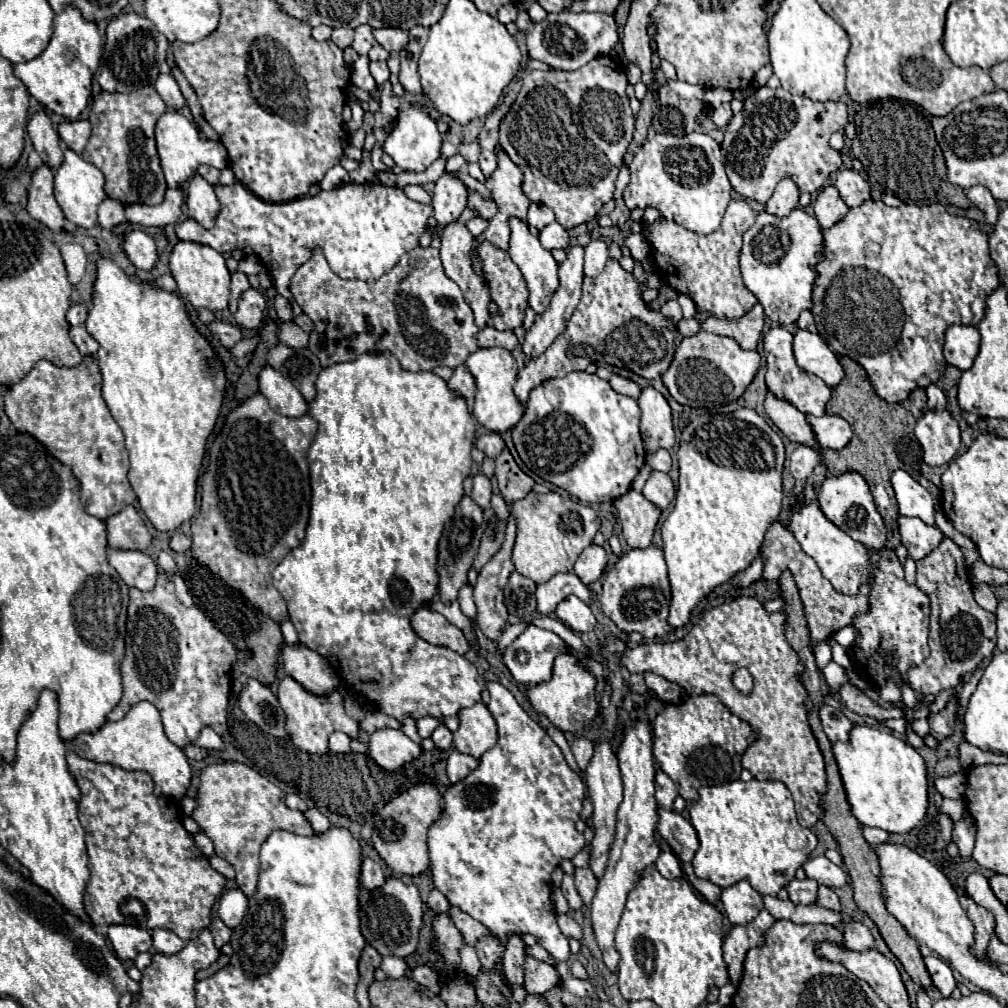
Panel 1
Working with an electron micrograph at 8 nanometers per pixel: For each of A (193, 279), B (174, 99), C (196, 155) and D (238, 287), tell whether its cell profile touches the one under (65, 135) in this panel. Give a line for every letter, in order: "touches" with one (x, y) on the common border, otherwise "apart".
A: apart
B: apart
C: apart
D: apart

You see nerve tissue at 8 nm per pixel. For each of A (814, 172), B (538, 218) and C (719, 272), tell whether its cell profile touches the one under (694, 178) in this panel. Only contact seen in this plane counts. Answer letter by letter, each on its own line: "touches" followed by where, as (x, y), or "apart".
A: touches (725, 171)
B: apart
C: touches (696, 231)

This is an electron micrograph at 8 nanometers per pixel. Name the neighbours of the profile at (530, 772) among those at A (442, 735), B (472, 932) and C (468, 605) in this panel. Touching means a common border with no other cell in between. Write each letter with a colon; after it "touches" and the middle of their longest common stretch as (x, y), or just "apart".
A: apart
B: touches (472, 917)
C: apart

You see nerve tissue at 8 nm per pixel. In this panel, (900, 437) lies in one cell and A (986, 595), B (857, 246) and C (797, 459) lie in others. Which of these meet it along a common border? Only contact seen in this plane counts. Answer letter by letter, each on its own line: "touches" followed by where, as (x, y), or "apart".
A: apart
B: touches (871, 381)
C: touches (820, 455)

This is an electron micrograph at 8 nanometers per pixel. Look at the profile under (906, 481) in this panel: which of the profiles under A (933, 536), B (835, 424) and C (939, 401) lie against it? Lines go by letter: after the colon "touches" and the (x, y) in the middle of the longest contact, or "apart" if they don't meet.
A: touches (917, 517)
B: apart
C: apart

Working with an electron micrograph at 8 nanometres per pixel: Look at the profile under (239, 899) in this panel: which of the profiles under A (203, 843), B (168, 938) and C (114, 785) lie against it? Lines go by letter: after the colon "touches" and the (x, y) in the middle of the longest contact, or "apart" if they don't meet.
A: apart
B: apart
C: touches (218, 897)

